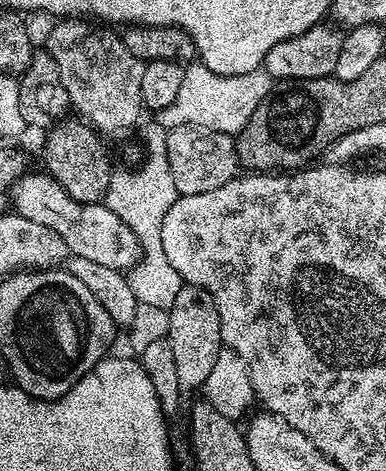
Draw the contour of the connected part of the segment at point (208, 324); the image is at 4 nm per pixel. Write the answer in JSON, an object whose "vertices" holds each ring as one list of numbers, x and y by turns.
{"vertices":[[185,284,168,310,168,315,167,341,171,343,172,355,175,356,179,391,181,396,188,397,188,394,203,388,223,346,219,312,216,311,215,301,206,289]]}

